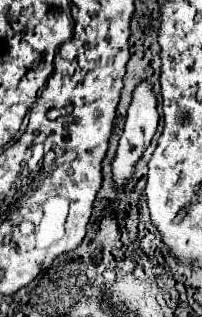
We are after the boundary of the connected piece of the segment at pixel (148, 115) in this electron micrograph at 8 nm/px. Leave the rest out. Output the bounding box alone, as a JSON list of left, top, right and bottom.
[112,82,158,186]

